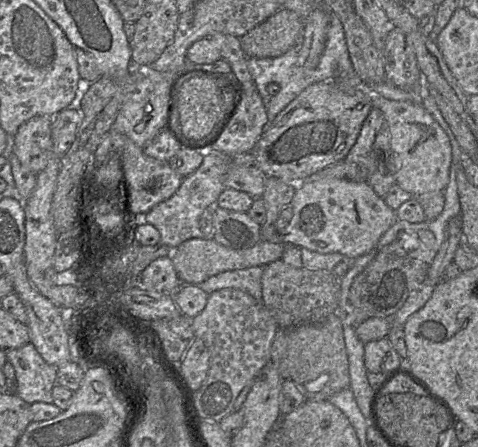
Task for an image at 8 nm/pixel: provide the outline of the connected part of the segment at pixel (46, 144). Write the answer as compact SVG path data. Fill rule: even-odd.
M35 116L24 122L15 133L13 153L20 163L38 174L48 163L52 149L51 121L53 117Z

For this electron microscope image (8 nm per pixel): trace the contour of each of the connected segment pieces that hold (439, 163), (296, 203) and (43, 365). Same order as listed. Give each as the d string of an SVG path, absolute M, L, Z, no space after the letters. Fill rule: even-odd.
M368 91L372 107L378 108L384 115L384 120L389 130L390 147L395 156L397 172L395 184L413 197L425 193L443 192L449 181L452 153L448 136L436 120L424 109L422 105L409 101L389 100L376 91Z
M349 179L301 182L296 185L291 205L293 218L283 231L278 232L281 242L322 254L337 252L354 259L369 253L381 236L398 220L396 212L375 193L368 182L355 182Z
M29 342L20 348L6 349L6 360L15 369L16 395L29 405L53 403L52 389L57 384L57 366L48 364Z

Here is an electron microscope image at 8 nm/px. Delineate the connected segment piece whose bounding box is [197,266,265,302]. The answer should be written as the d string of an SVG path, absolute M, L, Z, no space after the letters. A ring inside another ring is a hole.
M257 266L221 272L197 285L208 295L223 288L235 288L247 292L258 302L263 302L261 278L264 268L265 266Z

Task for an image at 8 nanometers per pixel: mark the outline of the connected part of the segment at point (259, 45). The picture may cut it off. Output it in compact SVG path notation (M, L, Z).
M281 8L241 36L240 46L247 57L278 57L298 43L303 29L304 22L295 12Z

